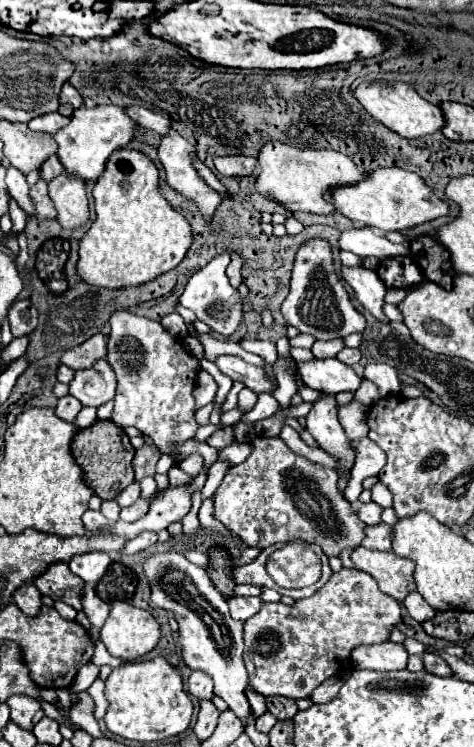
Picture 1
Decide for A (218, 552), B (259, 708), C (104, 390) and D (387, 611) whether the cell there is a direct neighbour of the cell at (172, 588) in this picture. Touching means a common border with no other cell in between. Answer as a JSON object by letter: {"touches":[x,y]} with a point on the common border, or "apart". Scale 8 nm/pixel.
{"A":{"touches":[210,579]},"B":{"touches":[247,698]},"C":"apart","D":{"touches":[244,663]}}

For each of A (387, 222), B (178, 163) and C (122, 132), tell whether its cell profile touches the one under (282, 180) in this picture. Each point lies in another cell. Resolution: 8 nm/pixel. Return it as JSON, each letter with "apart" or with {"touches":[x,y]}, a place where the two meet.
{"A":{"touches":[340,187]},"B":"apart","C":"apart"}

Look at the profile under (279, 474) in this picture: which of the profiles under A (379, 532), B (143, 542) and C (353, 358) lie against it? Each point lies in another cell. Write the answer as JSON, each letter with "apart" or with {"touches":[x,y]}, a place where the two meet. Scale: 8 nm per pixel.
{"A":{"touches":[364,535]},"B":"apart","C":"apart"}

